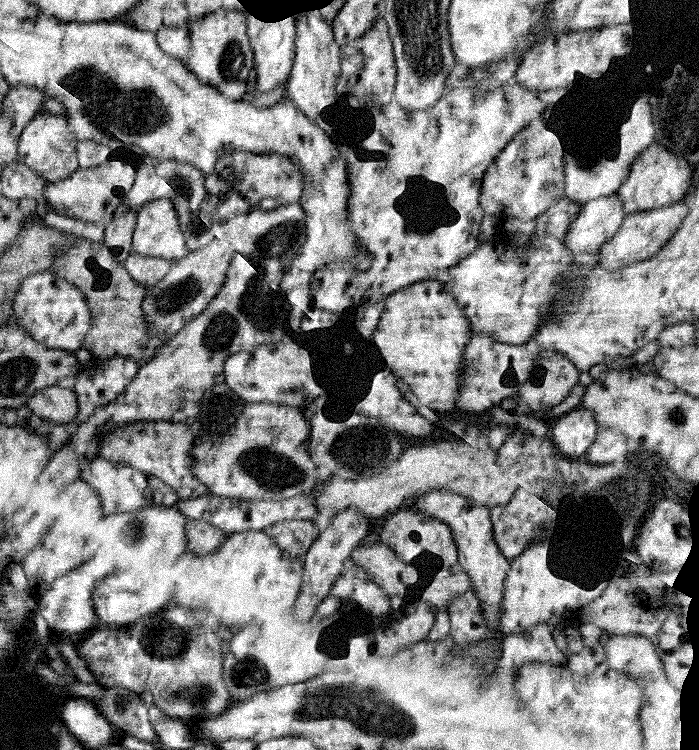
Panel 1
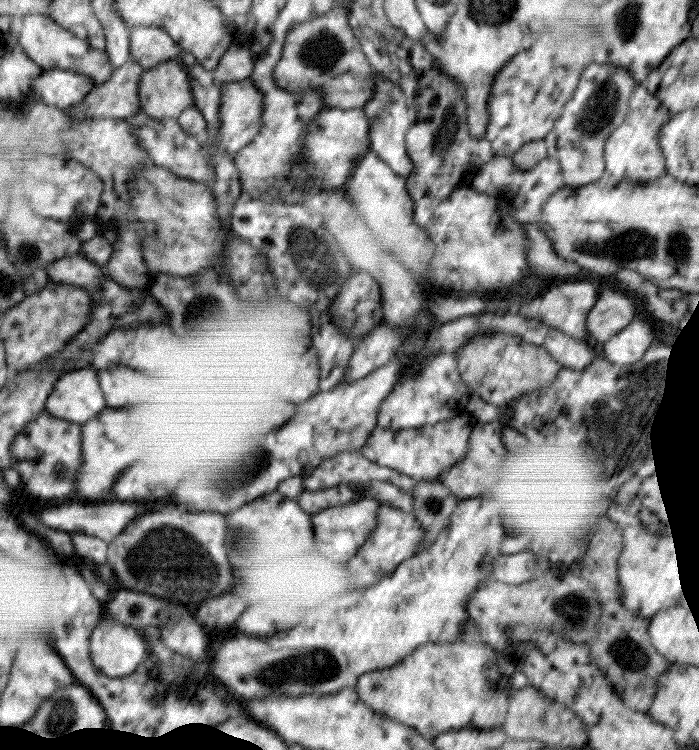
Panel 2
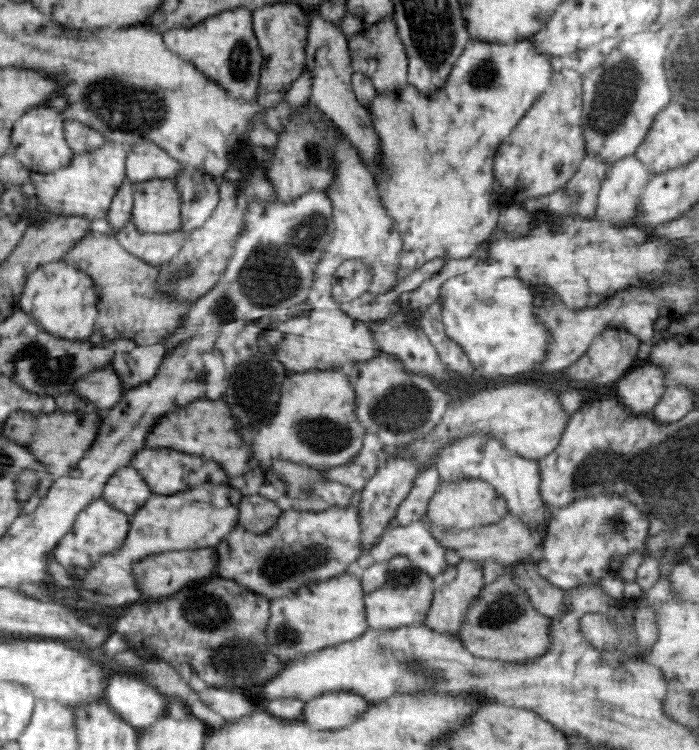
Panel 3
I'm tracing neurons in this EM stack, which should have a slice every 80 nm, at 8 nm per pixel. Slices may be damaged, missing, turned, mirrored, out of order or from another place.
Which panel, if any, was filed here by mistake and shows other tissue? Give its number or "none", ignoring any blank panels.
none

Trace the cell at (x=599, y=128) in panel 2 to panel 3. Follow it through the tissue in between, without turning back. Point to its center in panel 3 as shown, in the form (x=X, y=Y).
(x=579, y=197)

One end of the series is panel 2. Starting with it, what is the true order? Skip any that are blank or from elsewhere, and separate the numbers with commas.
2, 3, 1

